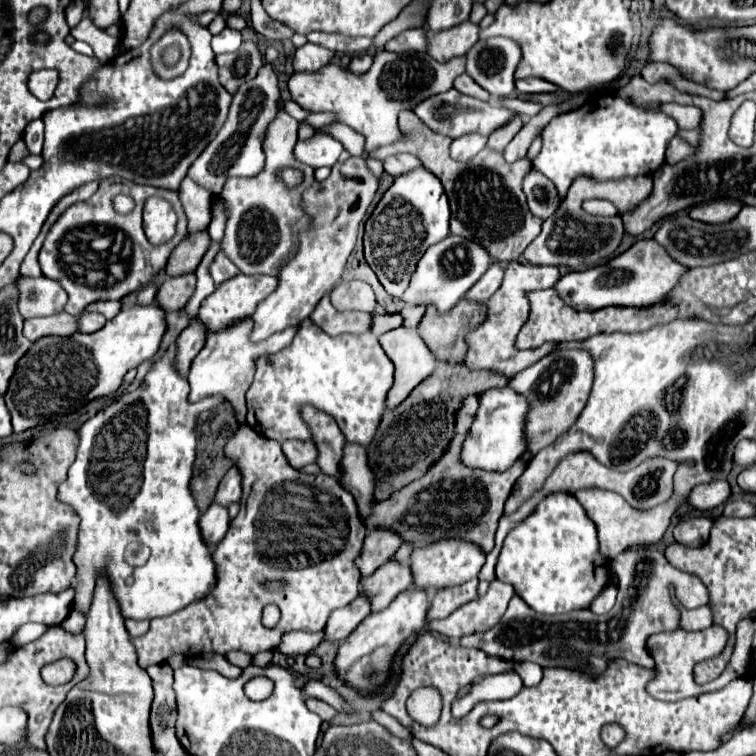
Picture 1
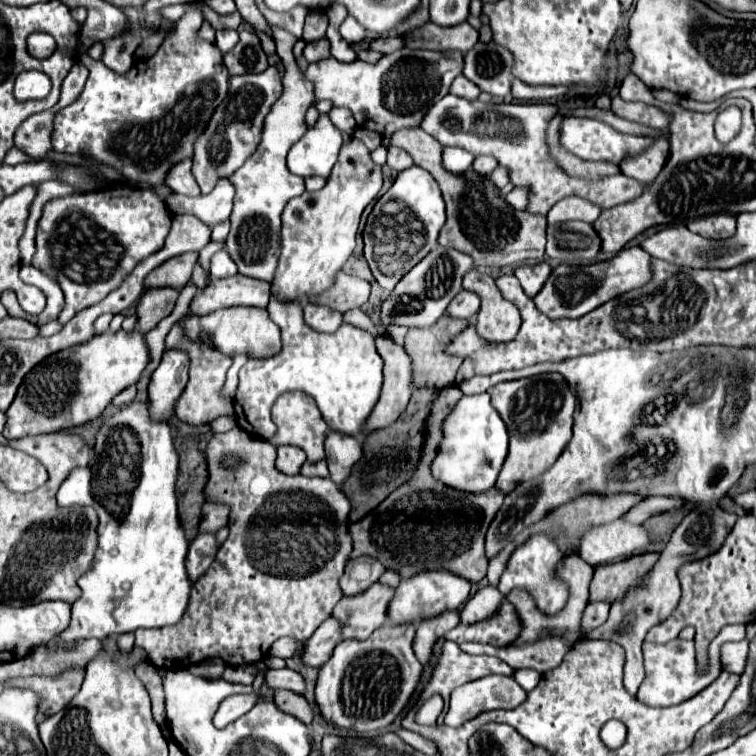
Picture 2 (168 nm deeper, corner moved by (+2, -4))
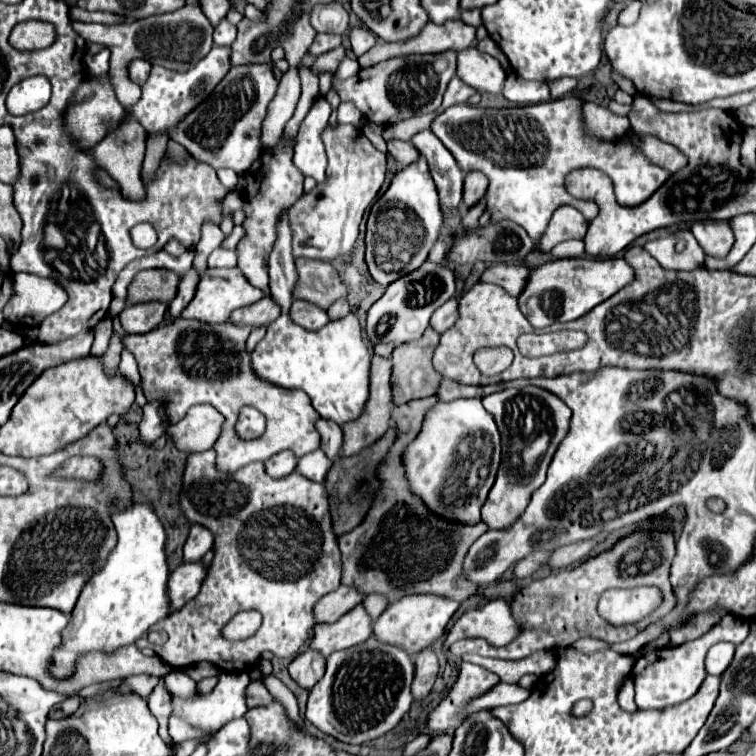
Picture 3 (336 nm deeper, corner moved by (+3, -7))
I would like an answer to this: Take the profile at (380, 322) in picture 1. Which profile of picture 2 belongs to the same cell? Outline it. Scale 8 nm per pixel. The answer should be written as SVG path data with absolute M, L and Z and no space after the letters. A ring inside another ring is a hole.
M361 310L347 312L347 314L345 314L345 322L347 322L347 324L353 324L353 326L359 326L359 328L371 332L373 336L379 334L379 332L377 332L377 326L375 326L375 324L371 322L371 318L369 318L365 312L361 312Z

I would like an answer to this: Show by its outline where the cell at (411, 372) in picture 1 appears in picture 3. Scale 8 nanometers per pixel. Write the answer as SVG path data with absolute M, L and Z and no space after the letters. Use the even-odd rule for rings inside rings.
M374 355L372 357L372 367L370 367L370 395L368 395L368 401L364 405L364 413L354 419L352 423L344 423L342 429L344 429L344 449L340 453L340 457L350 457L350 455L356 455L360 453L362 449L370 447L372 443L376 443L390 427L390 421L392 421L392 389L390 389L390 373L392 373L392 361L390 359L384 359L384 357L378 357Z

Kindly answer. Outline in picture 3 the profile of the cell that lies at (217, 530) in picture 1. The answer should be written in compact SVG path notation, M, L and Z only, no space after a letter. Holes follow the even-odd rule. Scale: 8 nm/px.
M182 563L168 579L170 613L182 609L198 591L204 581L206 569L202 563Z

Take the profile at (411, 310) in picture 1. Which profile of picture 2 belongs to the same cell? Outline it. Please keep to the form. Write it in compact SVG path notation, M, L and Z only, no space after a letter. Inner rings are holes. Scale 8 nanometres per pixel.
M391 324L391 326L387 326L385 336L387 336L387 338L391 338L393 342L397 342L397 344L403 344L407 330L409 330L407 326L397 326L397 324Z

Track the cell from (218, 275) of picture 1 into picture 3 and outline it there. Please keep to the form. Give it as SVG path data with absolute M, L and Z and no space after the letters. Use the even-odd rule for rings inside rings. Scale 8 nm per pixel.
M218 247L218 249L208 257L208 267L236 267L236 251Z

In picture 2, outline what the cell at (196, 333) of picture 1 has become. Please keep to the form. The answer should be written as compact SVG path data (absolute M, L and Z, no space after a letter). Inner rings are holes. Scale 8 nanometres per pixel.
M181 348L167 350L159 368L151 376L149 400L153 400L153 412L169 412L173 416L175 402L189 382L189 356Z

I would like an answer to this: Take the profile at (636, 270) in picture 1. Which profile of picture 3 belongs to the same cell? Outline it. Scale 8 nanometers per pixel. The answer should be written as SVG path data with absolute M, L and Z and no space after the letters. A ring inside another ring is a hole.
M622 257L556 259L530 269L528 281L518 295L518 307L534 329L544 329L552 323L566 323L582 317L584 313L612 297L616 291L620 291L624 285L628 285L632 279L634 271Z

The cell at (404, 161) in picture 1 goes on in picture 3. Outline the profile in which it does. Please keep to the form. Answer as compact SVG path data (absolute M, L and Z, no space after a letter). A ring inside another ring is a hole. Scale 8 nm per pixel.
M390 139L388 141L388 153L394 159L398 159L402 165L410 165L420 157L418 149L410 141L400 141L400 139Z

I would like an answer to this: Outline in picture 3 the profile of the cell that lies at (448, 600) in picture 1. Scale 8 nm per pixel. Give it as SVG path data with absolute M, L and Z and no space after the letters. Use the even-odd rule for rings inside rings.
M430 647L424 649L422 653L418 653L418 655L414 657L412 697L414 697L416 701L424 699L424 697L430 693L430 689L432 689L432 685L434 685L434 679L436 679L436 675L438 675L438 669L440 669L438 659L436 659L436 655L434 655L434 651L432 651Z

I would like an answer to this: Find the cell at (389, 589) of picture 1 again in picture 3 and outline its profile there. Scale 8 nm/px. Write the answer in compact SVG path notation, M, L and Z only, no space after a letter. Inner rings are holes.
M360 603L346 615L342 615L336 623L316 625L310 649L318 651L324 659L328 659L334 651L364 643L368 637L372 637L372 619Z

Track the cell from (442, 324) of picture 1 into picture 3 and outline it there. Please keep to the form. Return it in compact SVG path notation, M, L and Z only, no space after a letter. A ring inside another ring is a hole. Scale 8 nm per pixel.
M428 331L412 341L412 343L404 343L400 347L396 347L392 351L392 403L394 405L402 405L402 403L408 403L412 399L424 399L424 397L430 397L436 393L436 387L442 379L442 375L432 367L432 353L438 345L438 339L440 335L436 331Z

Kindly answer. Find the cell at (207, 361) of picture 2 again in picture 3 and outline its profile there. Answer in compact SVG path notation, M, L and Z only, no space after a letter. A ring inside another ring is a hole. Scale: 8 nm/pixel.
M174 319L172 323L160 325L150 333L124 335L124 339L122 339L124 347L138 361L138 369L142 375L142 391L144 391L148 403L160 401L164 405L164 415L168 417L170 423L178 423L182 419L182 415L186 415L186 411L196 403L210 403L224 415L226 421L222 425L222 433L220 433L216 445L214 445L214 451L218 453L216 461L218 461L220 471L236 471L248 463L264 461L284 449L290 449L296 457L302 457L320 447L320 435L314 427L314 423L320 415L316 415L316 411L312 411L308 395L304 395L304 391L284 389L274 383L268 383L254 373L252 361L250 361L250 351L246 349L246 339L248 339L250 331L252 331L252 327L248 327L248 325L238 325L238 323L228 323L228 321L216 325L216 323L202 323L202 321L190 321L190 319ZM244 405L256 407L260 413L266 415L266 433L252 441L240 441L234 431L238 411Z

